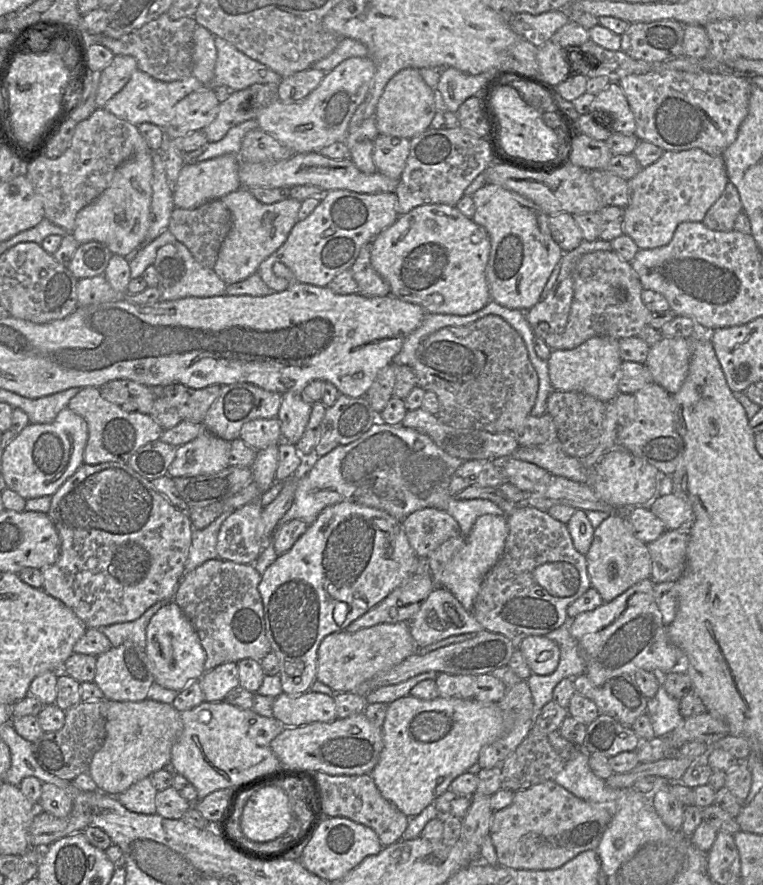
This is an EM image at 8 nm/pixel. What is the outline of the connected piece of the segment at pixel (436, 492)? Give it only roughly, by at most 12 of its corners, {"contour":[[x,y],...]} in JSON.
{"contour":[[374,423],[299,479],[278,529],[350,502],[401,523],[445,511],[466,539],[505,515],[458,500],[463,460],[402,425]]}

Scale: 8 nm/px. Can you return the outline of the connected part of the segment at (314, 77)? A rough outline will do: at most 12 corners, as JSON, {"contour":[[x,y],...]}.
{"contour":[[308,68],[283,78],[278,99],[295,103],[318,87],[326,73]]}

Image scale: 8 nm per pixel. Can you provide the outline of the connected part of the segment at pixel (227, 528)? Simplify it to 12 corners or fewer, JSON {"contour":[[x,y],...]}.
{"contour":[[253,501],[231,512],[217,536],[219,559],[251,564],[262,551]]}

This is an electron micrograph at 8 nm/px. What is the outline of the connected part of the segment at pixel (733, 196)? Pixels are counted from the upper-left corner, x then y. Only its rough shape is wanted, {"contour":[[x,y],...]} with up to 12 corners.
{"contour":[[728,181],[702,222],[730,231],[742,211],[738,190]]}

